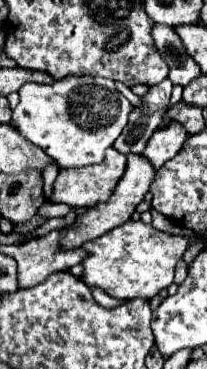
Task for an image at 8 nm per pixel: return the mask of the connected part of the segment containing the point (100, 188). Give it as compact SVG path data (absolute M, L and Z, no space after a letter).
M107 148L105 160L97 166L59 170L55 178L53 192L47 198L49 202L69 204L73 208L83 208L107 200L111 188L119 182L125 168L125 154L119 154L115 148Z

